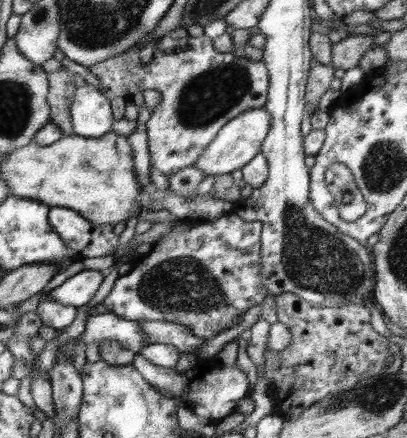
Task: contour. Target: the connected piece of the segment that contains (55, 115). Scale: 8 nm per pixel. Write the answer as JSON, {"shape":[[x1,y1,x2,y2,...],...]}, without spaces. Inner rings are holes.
{"shape":[[65,67,62,68,62,71,47,76,49,82,47,103,50,105,51,122,57,124,64,135,74,134,70,105,77,88,74,86,76,76,78,75]]}

